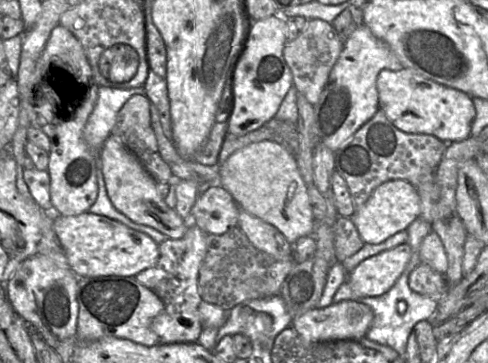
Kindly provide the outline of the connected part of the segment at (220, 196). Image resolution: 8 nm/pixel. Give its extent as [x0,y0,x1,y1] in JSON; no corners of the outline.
[189,186,239,234]

